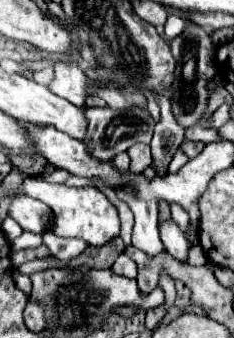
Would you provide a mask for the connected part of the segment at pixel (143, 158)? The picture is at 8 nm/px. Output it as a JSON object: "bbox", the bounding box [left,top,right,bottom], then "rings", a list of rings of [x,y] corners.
{"bbox":[127,145,151,173],"rings":[[[133,145],[127,153],[131,157],[131,171],[133,173],[145,171],[145,167],[151,163],[151,149],[149,149],[149,145]]]}

